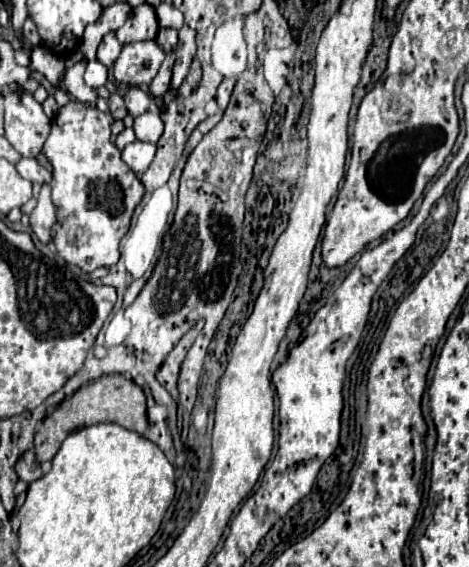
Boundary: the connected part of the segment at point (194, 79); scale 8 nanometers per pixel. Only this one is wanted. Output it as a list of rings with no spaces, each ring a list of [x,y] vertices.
[[[194,59],[194,61],[192,61],[192,67],[190,67],[190,73],[188,73],[188,77],[186,77],[186,83],[188,83],[192,89],[196,89],[196,87],[200,85],[200,81],[202,81],[202,65],[200,65],[198,59]]]

